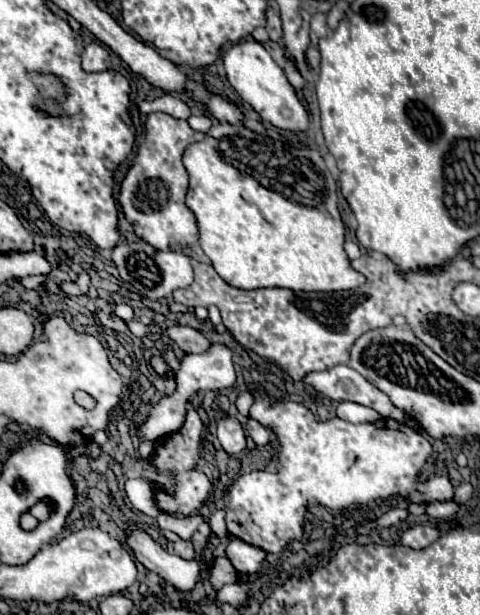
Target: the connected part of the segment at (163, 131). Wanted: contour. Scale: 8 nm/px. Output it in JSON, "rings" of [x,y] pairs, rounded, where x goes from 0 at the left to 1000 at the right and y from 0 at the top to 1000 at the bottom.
{"rings":[[[315,182],[302,195],[302,231],[290,237],[285,254],[277,257],[269,270],[256,296],[252,296],[252,309],[248,309],[248,335],[252,345],[260,351],[265,361],[281,364],[290,384],[323,400],[327,407],[352,407],[352,403],[385,403],[385,400],[402,400],[410,397],[410,361],[406,351],[398,348],[398,341],[390,341],[385,335],[385,315],[390,315],[390,280],[381,276],[381,244],[390,241],[390,234],[398,231],[415,231],[423,228],[427,218],[406,215],[390,195],[369,195],[344,182]]]}

